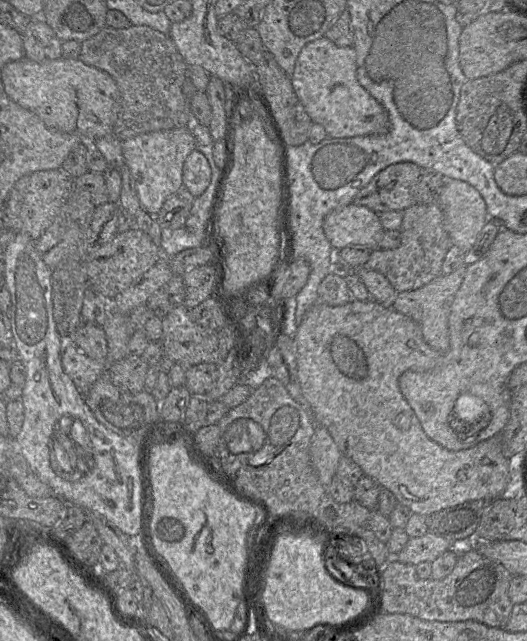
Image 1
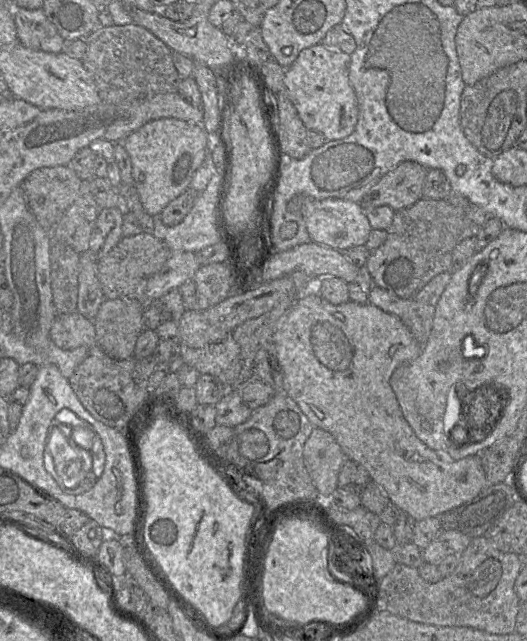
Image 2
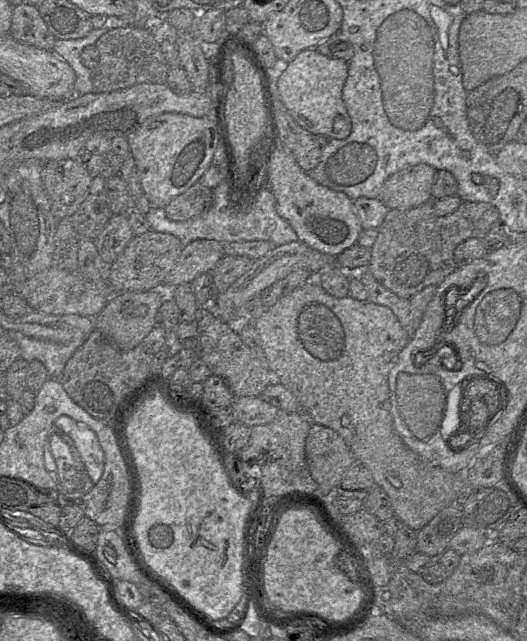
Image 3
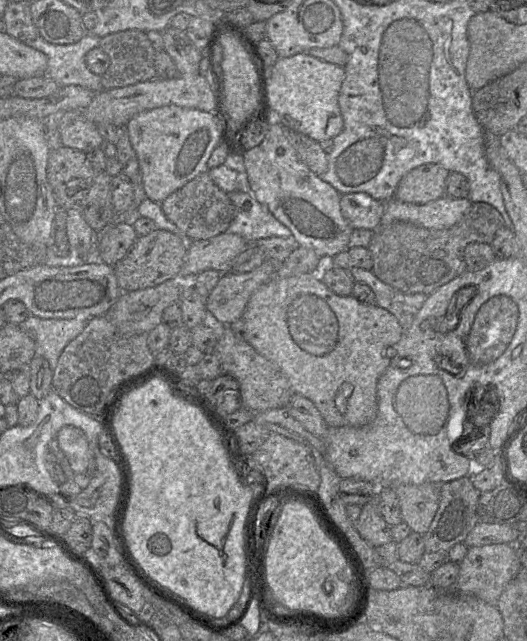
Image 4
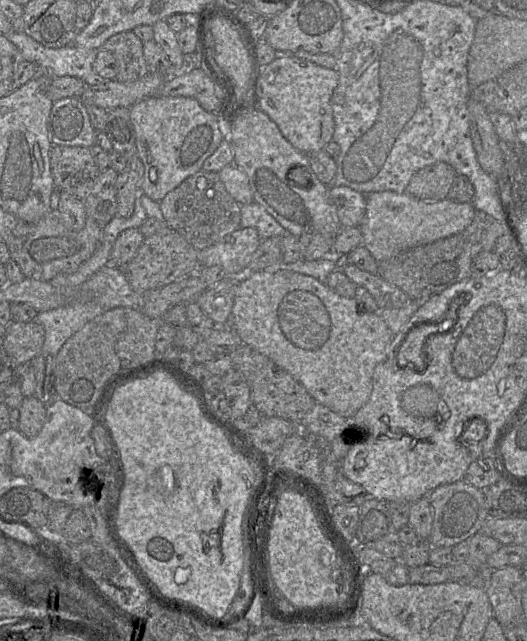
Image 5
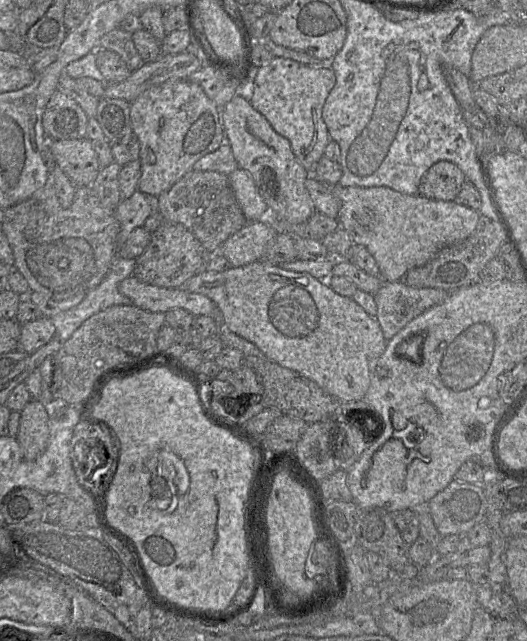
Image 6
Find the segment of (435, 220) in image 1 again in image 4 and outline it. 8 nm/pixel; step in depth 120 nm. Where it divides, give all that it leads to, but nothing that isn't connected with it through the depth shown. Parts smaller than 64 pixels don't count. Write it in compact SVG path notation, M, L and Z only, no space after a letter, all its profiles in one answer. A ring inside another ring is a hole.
M474 202L463 218L446 229L430 229L407 221L394 221L374 230L368 249L373 259L372 272L382 282L408 294L421 293L430 295L441 286L449 283L467 271L464 250L471 243L491 244L498 229L505 226L500 212L486 202Z

